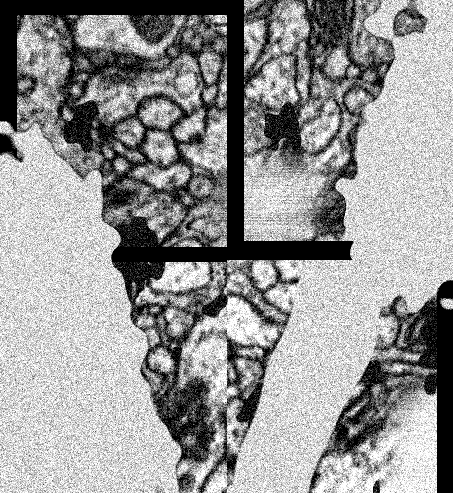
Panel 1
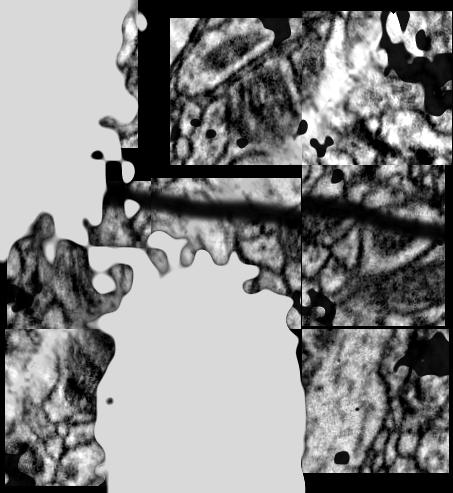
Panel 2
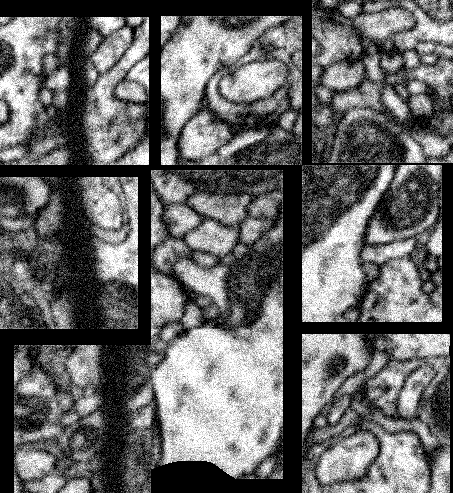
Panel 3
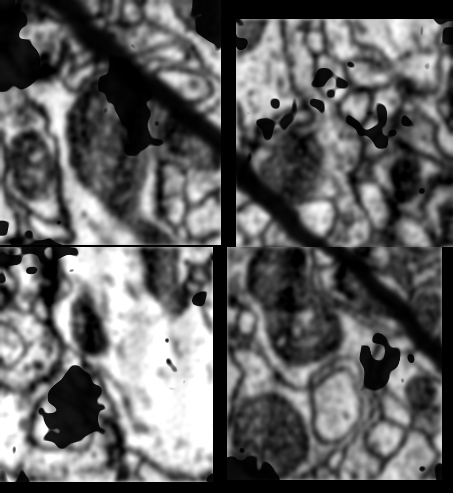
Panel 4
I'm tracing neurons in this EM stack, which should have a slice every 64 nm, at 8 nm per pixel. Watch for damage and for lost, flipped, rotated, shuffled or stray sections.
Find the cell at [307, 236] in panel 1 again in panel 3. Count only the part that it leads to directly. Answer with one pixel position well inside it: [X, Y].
[172, 189]

